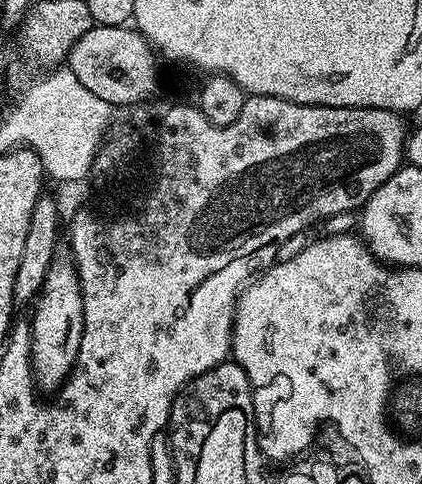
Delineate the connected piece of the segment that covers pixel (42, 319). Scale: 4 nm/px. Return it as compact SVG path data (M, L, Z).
M56 257L45 273L45 281L34 300L35 313L29 317L31 325L31 374L40 392L54 393L63 386L75 367L85 329L81 281L70 258Z

